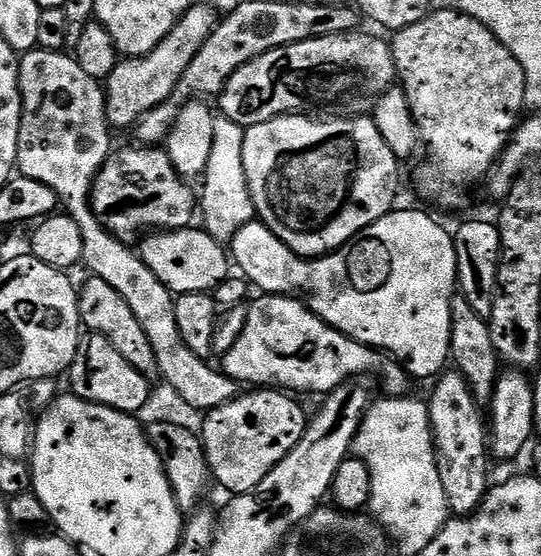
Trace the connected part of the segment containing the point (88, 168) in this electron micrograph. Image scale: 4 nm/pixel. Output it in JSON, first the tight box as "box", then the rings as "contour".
{"box":[17,47,240,414],"contour":[[[37,47],[33,52],[25,53],[18,62],[18,77],[20,78],[20,94],[22,95],[22,117],[20,118],[20,134],[18,135],[18,162],[17,171],[28,178],[36,178],[36,182],[44,182],[44,186],[52,186],[52,190],[58,195],[61,207],[64,209],[65,215],[71,216],[76,222],[76,226],[80,226],[80,235],[84,237],[84,250],[82,251],[82,264],[87,268],[87,273],[96,278],[104,278],[104,282],[108,282],[108,286],[112,286],[112,290],[116,290],[116,294],[120,294],[120,298],[124,298],[124,302],[128,302],[128,306],[132,310],[132,314],[136,314],[136,322],[140,322],[140,326],[144,329],[144,334],[148,334],[148,342],[152,342],[152,351],[156,353],[156,362],[158,363],[158,376],[166,379],[166,384],[187,404],[190,408],[199,408],[202,414],[211,412],[214,408],[224,406],[228,402],[232,402],[240,394],[240,385],[237,380],[233,380],[221,370],[212,369],[206,365],[207,361],[201,356],[192,354],[192,349],[184,343],[184,338],[180,338],[180,325],[176,322],[176,306],[174,305],[175,293],[168,290],[168,286],[164,286],[164,282],[160,282],[160,278],[156,278],[156,274],[152,274],[152,270],[148,270],[148,266],[144,263],[141,255],[137,251],[130,249],[129,243],[117,240],[102,220],[95,214],[94,209],[90,206],[90,192],[94,188],[94,180],[98,176],[98,171],[106,165],[106,160],[110,157],[112,145],[110,145],[110,132],[112,133],[112,125],[110,116],[106,113],[106,94],[107,89],[103,87],[99,81],[92,79],[88,74],[84,74],[84,70],[80,70],[77,60],[73,55],[67,54],[65,51],[49,52],[46,48]]]}

